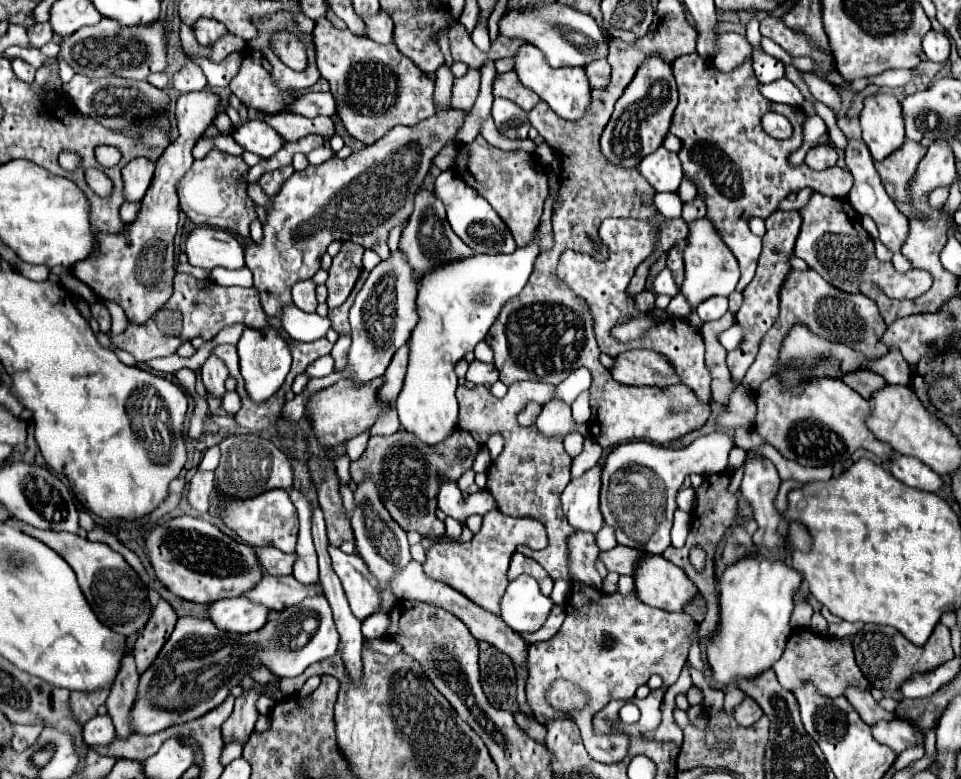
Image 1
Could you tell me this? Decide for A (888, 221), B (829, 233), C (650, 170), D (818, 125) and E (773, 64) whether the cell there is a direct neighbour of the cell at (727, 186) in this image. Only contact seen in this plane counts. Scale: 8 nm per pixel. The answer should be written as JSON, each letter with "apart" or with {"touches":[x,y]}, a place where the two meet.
{"A":{"touches":[852,180]},"B":{"touches":[828,195]},"C":{"touches":[680,165]},"D":{"touches":[799,146]},"E":{"touches":[753,71]}}

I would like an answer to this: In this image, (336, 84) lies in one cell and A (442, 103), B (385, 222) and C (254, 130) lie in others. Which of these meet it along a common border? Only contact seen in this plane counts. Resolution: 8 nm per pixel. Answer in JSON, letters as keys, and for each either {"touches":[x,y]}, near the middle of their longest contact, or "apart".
{"A":{"touches":[432,95]},"B":{"touches":[398,125]},"C":"apart"}

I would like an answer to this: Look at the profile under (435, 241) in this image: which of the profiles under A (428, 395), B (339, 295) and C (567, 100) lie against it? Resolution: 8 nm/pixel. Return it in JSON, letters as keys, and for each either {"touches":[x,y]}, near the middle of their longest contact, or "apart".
{"A":{"touches":[445,264]},"B":"apart","C":"apart"}

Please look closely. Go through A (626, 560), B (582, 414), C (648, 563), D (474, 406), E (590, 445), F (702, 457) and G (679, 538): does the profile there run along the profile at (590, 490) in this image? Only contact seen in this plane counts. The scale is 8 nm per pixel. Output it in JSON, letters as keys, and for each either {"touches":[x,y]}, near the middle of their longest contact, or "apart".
{"A":"apart","B":"apart","C":"apart","D":{"touches":[562,509]},"E":{"touches":[585,472]},"F":{"touches":[599,494]},"G":"apart"}

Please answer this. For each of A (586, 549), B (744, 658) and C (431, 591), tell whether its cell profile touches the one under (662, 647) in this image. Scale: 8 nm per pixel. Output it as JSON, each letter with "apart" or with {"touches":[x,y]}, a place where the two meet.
{"A":{"touches":[586,584]},"B":"apart","C":{"touches":[527,656]}}

